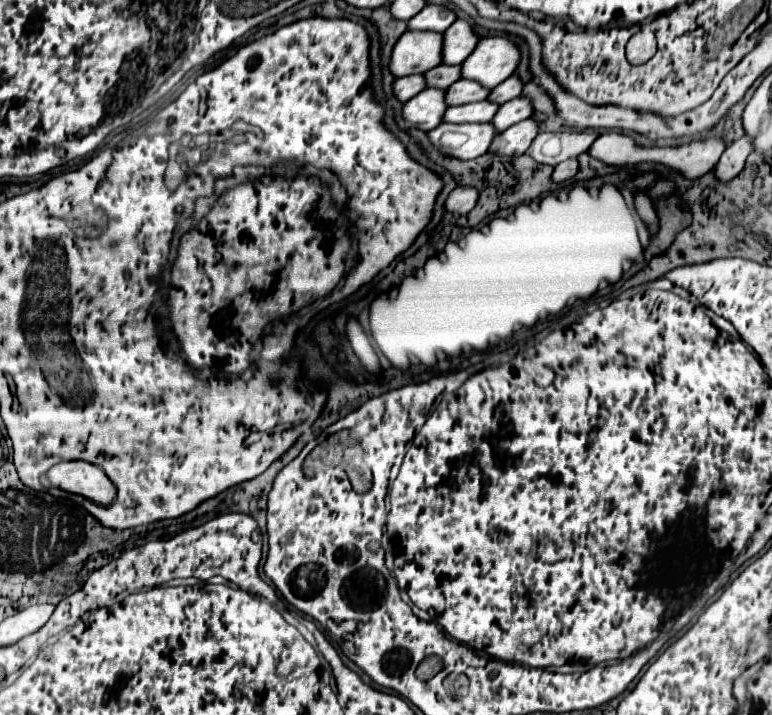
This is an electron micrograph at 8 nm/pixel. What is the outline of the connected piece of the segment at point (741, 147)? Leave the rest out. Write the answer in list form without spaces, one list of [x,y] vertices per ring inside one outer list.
[[[743,136],[741,140],[737,140],[735,144],[731,144],[719,158],[719,162],[715,164],[715,176],[721,182],[729,182],[733,180],[745,166],[745,158],[751,154],[751,146],[749,146],[749,138]]]

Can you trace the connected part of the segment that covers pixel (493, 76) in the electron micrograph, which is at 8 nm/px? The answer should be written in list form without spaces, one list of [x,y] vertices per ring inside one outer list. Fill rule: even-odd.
[[[483,38],[461,64],[461,78],[477,80],[491,90],[513,74],[517,62],[519,50],[507,38]]]

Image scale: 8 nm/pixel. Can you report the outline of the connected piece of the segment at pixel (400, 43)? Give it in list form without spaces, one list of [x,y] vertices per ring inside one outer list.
[[[405,32],[393,46],[389,72],[399,78],[441,64],[441,38],[441,32]]]

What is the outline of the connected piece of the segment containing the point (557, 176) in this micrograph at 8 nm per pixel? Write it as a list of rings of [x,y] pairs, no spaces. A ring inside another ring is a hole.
[[[567,160],[567,162],[561,162],[559,166],[555,166],[553,174],[551,174],[551,180],[553,182],[565,182],[569,178],[573,178],[577,174],[577,160]]]

